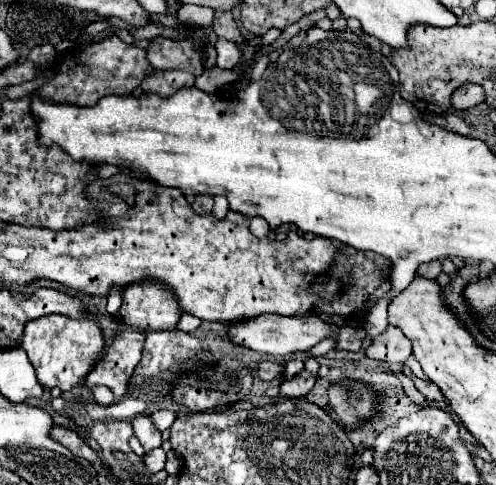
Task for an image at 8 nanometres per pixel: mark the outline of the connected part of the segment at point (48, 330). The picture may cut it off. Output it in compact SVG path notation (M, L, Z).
M44 315L26 325L22 347L28 353L30 363L36 369L36 377L40 385L52 389L58 387L62 391L70 391L76 383L80 383L92 369L94 357L104 347L102 331L92 319L72 319L66 315Z

